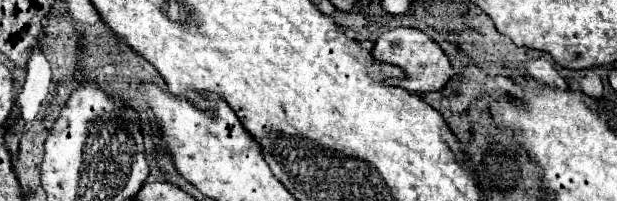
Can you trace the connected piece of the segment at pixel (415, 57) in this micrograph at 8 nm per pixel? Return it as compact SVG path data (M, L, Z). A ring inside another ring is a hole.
M394 28L390 32L384 32L376 40L376 48L372 50L372 56L380 62L400 66L406 72L406 78L394 80L394 84L406 88L408 92L416 92L416 94L440 90L442 86L446 86L446 82L450 80L450 74L454 72L448 56L442 52L442 48L434 40L430 40L428 34L424 34L418 28Z

